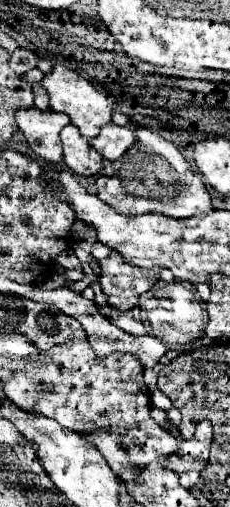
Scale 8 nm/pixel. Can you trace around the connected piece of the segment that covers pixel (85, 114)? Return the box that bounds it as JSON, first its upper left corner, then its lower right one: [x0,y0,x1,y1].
[41,65,111,139]

